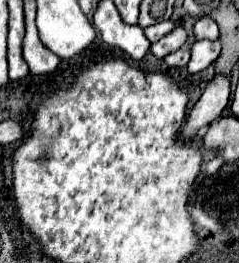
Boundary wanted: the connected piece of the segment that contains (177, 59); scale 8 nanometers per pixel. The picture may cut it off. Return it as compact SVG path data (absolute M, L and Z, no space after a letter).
M187 41L181 49L177 49L175 53L167 55L163 61L167 67L185 67L189 61L189 51L191 51L191 41Z

